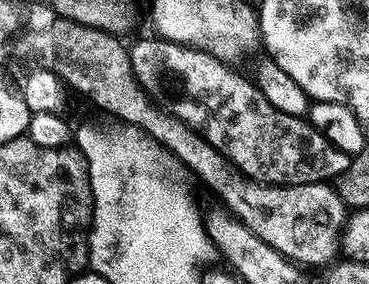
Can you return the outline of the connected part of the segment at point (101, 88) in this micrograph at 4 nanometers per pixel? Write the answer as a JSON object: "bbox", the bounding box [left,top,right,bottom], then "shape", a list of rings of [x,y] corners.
{"bbox":[18,17,349,268],"shape":[[[56,17],[54,19],[55,22],[51,22],[48,24],[44,30],[35,30],[32,34],[27,34],[23,39],[20,37],[18,39],[19,42],[19,50],[24,54],[27,58],[32,58],[35,61],[34,65],[38,67],[40,70],[48,70],[49,72],[53,72],[58,78],[62,79],[62,81],[70,87],[72,91],[75,90],[79,94],[84,94],[85,97],[88,98],[89,101],[92,102],[95,106],[100,106],[101,109],[104,110],[107,114],[112,114],[112,119],[118,120],[120,123],[126,124],[128,126],[138,126],[140,130],[143,131],[147,137],[152,138],[154,142],[158,142],[160,146],[163,147],[164,150],[167,151],[168,154],[172,155],[176,161],[176,163],[188,166],[189,169],[192,170],[193,173],[196,174],[197,177],[200,178],[201,181],[204,182],[205,185],[208,186],[209,189],[212,190],[213,193],[216,194],[217,197],[220,198],[221,201],[224,202],[226,209],[230,211],[232,215],[238,221],[244,222],[247,227],[252,230],[256,236],[265,244],[269,244],[274,248],[279,254],[282,254],[284,258],[296,263],[300,264],[302,267],[307,268],[309,266],[319,266],[318,268],[324,267],[327,263],[330,263],[332,259],[336,257],[340,253],[341,250],[341,235],[343,233],[343,223],[347,221],[347,215],[349,213],[348,207],[344,206],[343,201],[341,200],[341,196],[336,192],[334,185],[328,184],[327,182],[314,182],[313,184],[297,184],[296,186],[270,186],[267,182],[258,182],[257,180],[253,180],[250,178],[248,174],[243,173],[243,171],[236,168],[230,160],[220,152],[217,148],[213,148],[213,144],[209,144],[209,140],[204,138],[203,135],[198,134],[195,129],[192,128],[189,124],[185,124],[181,121],[177,116],[173,116],[172,114],[167,113],[166,110],[163,109],[162,106],[159,105],[158,102],[153,101],[150,96],[146,94],[146,92],[141,88],[141,84],[137,80],[137,76],[133,72],[133,68],[131,67],[131,51],[128,49],[126,45],[122,46],[120,39],[116,37],[114,34],[110,34],[108,30],[98,30],[97,28],[93,28],[92,26],[86,26],[85,24],[81,24],[80,22],[70,22],[68,18],[60,18]]]}

